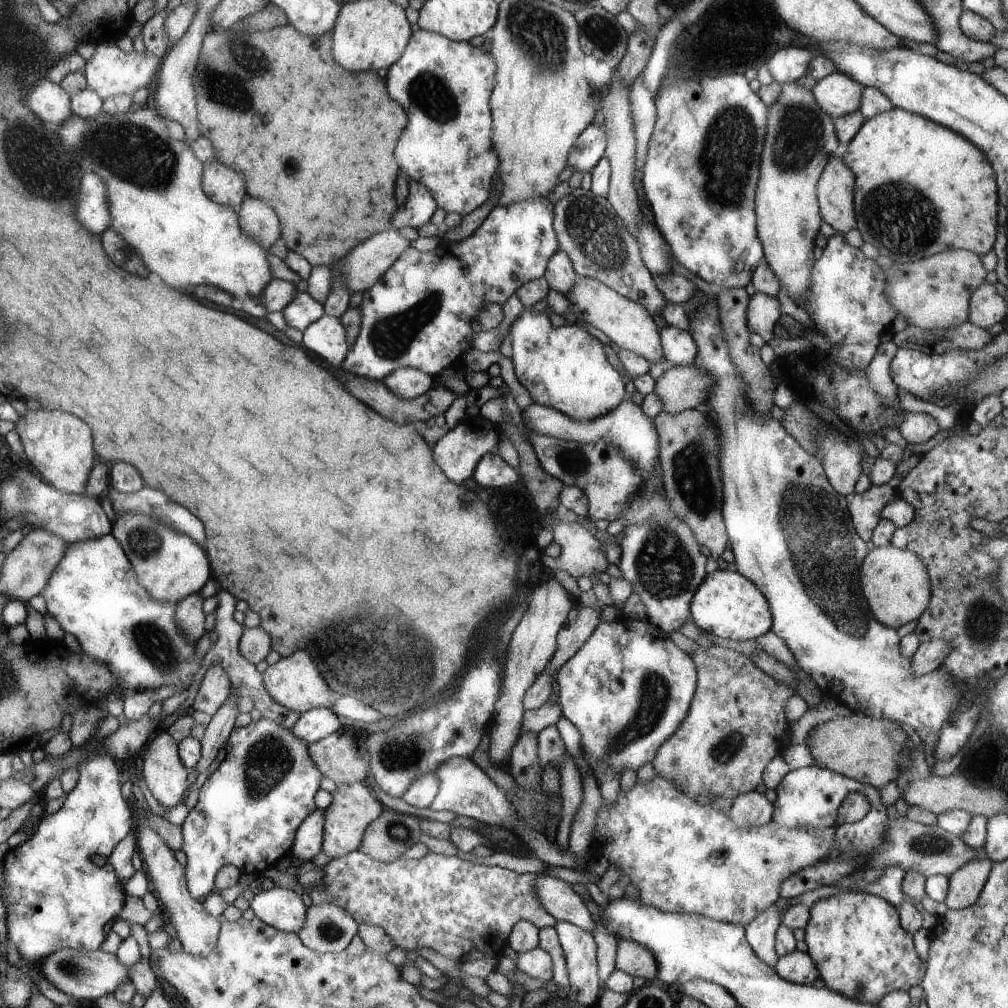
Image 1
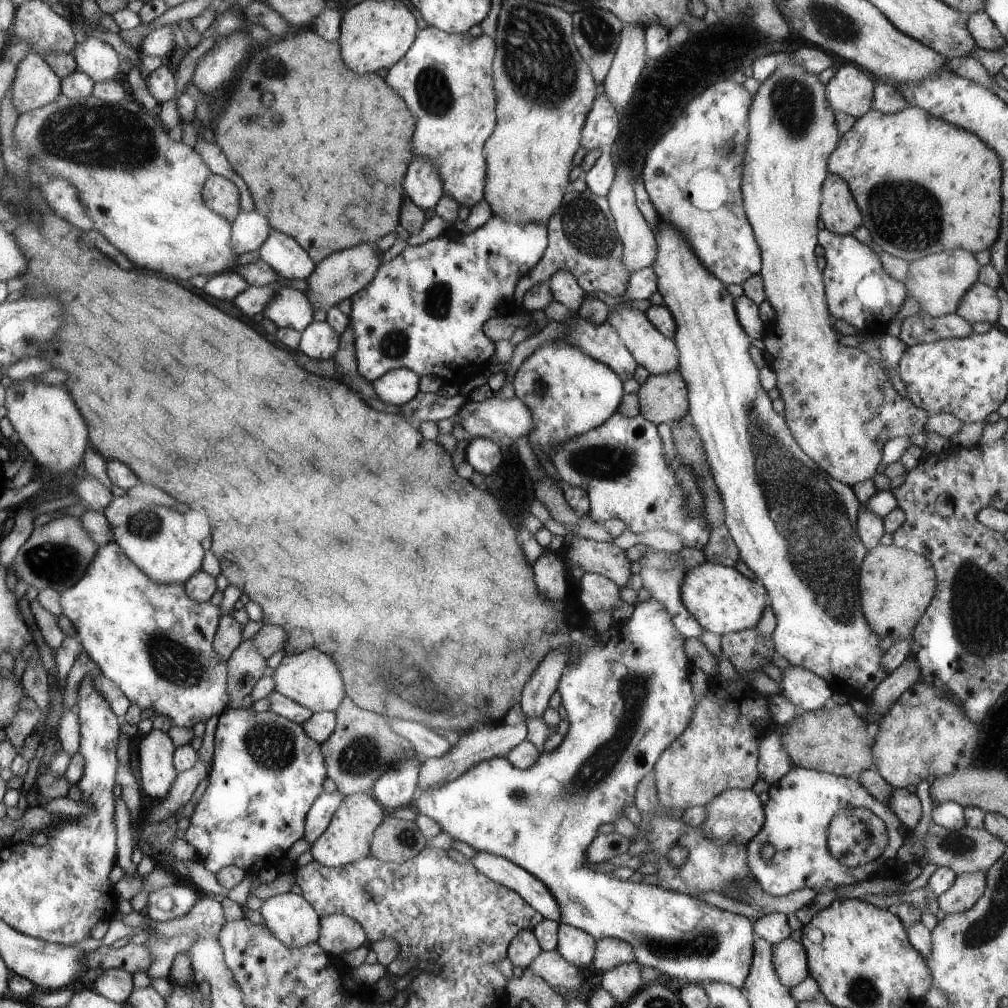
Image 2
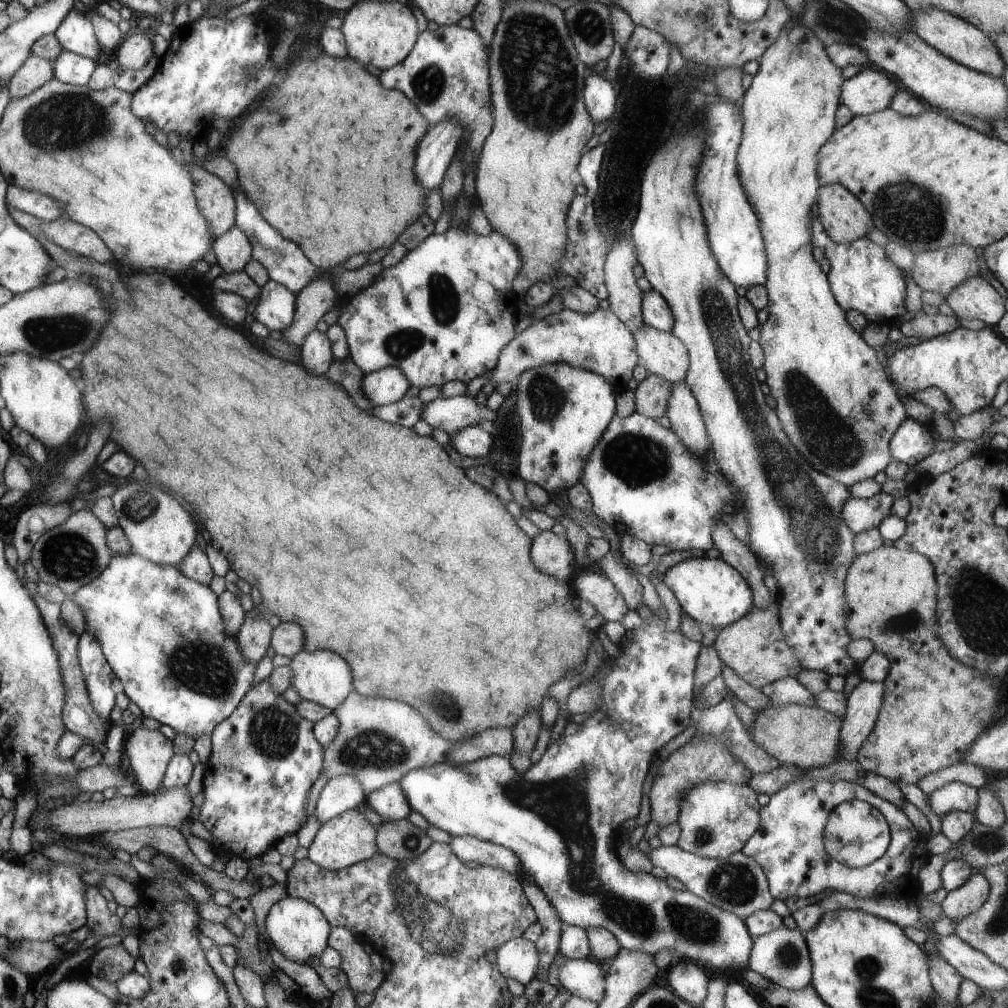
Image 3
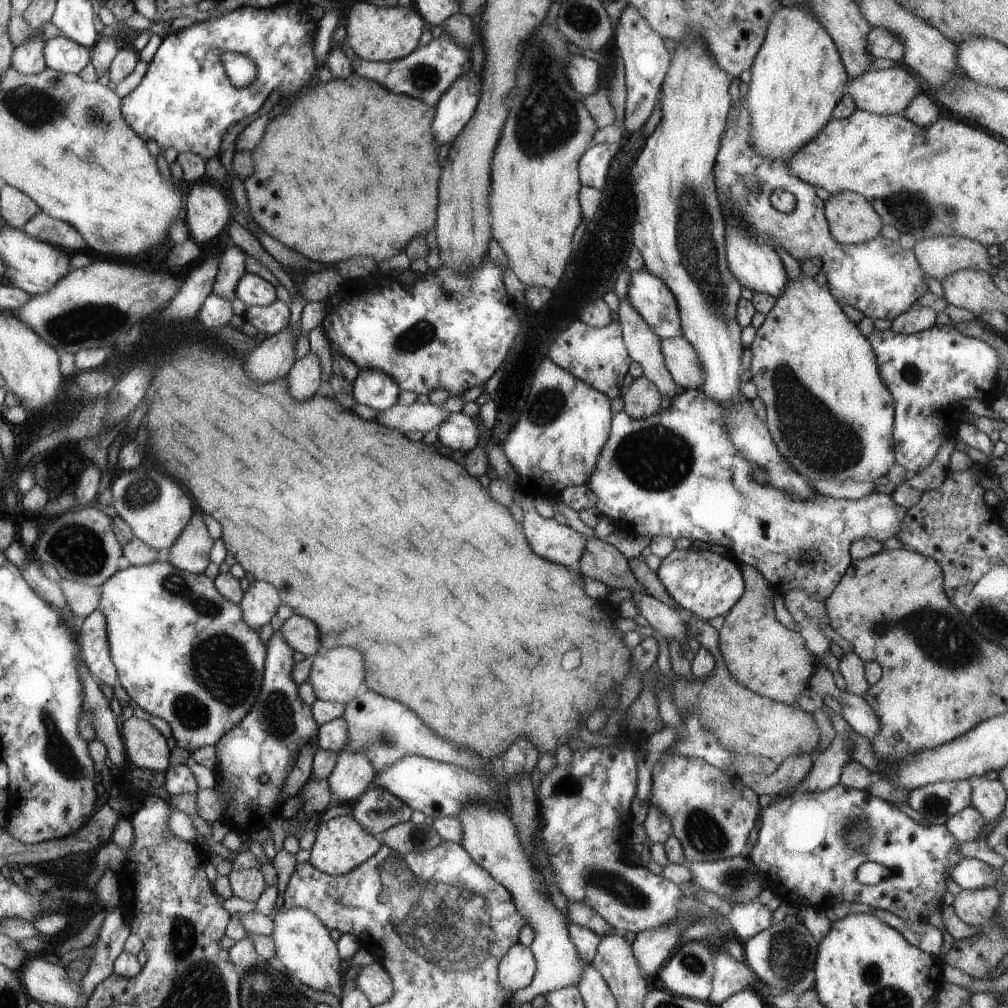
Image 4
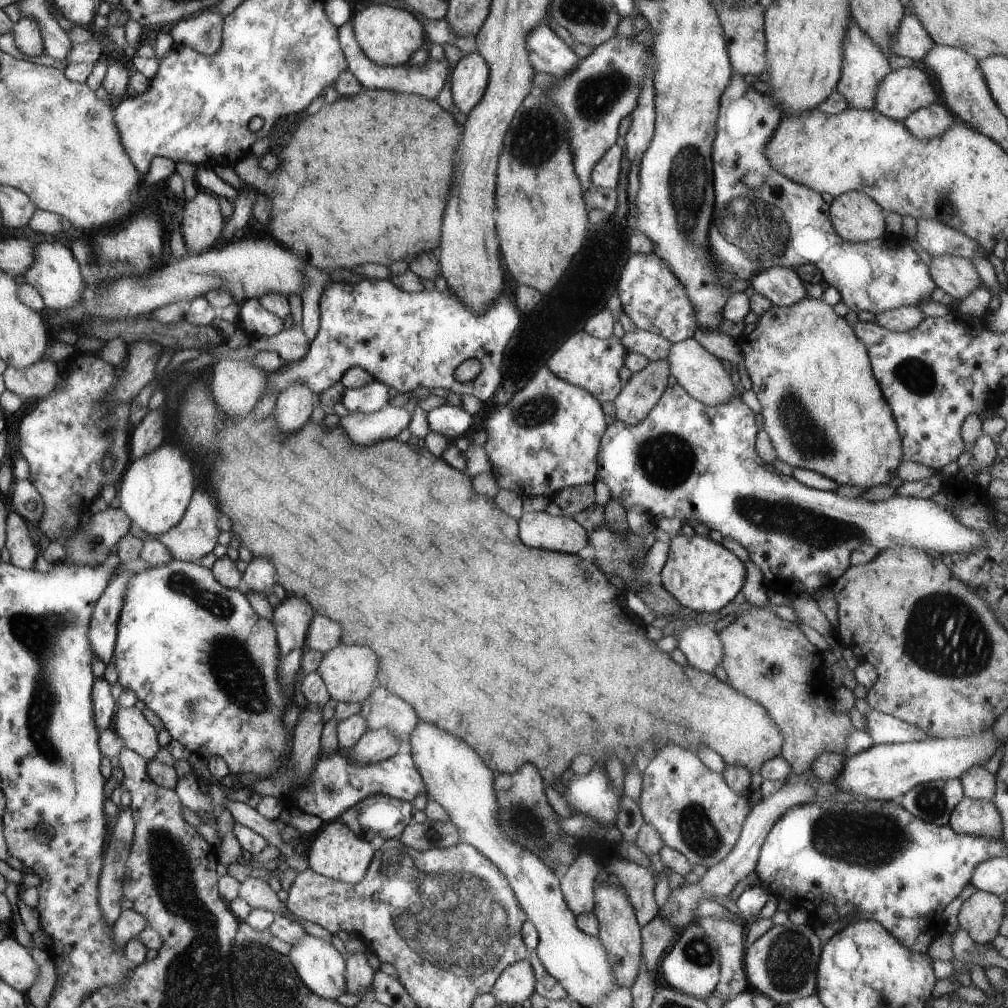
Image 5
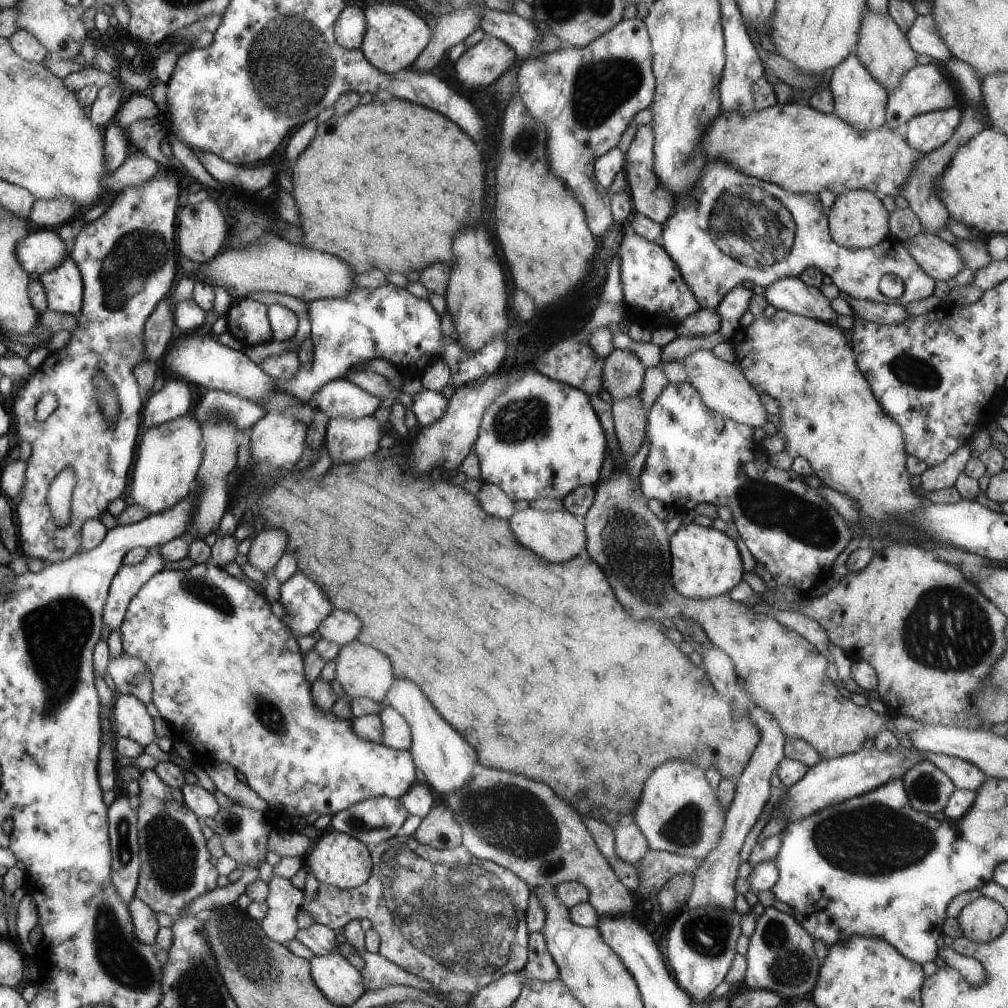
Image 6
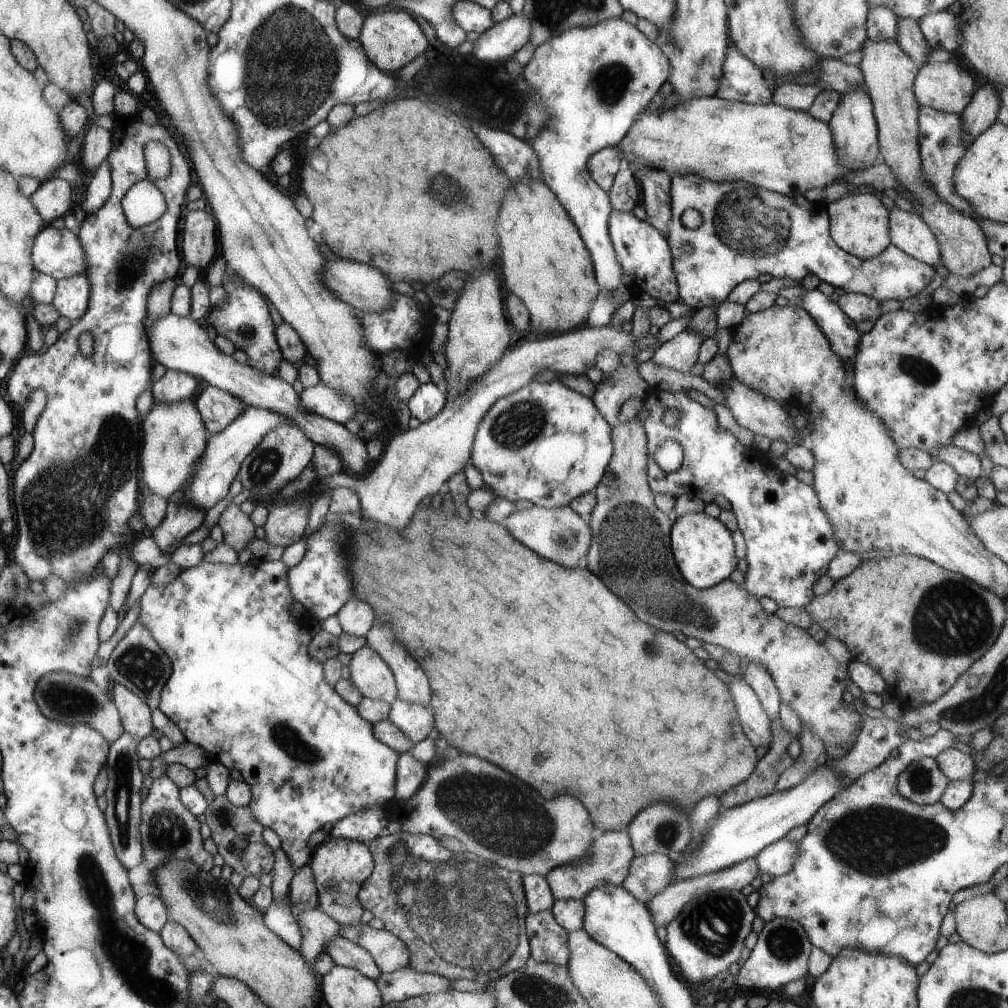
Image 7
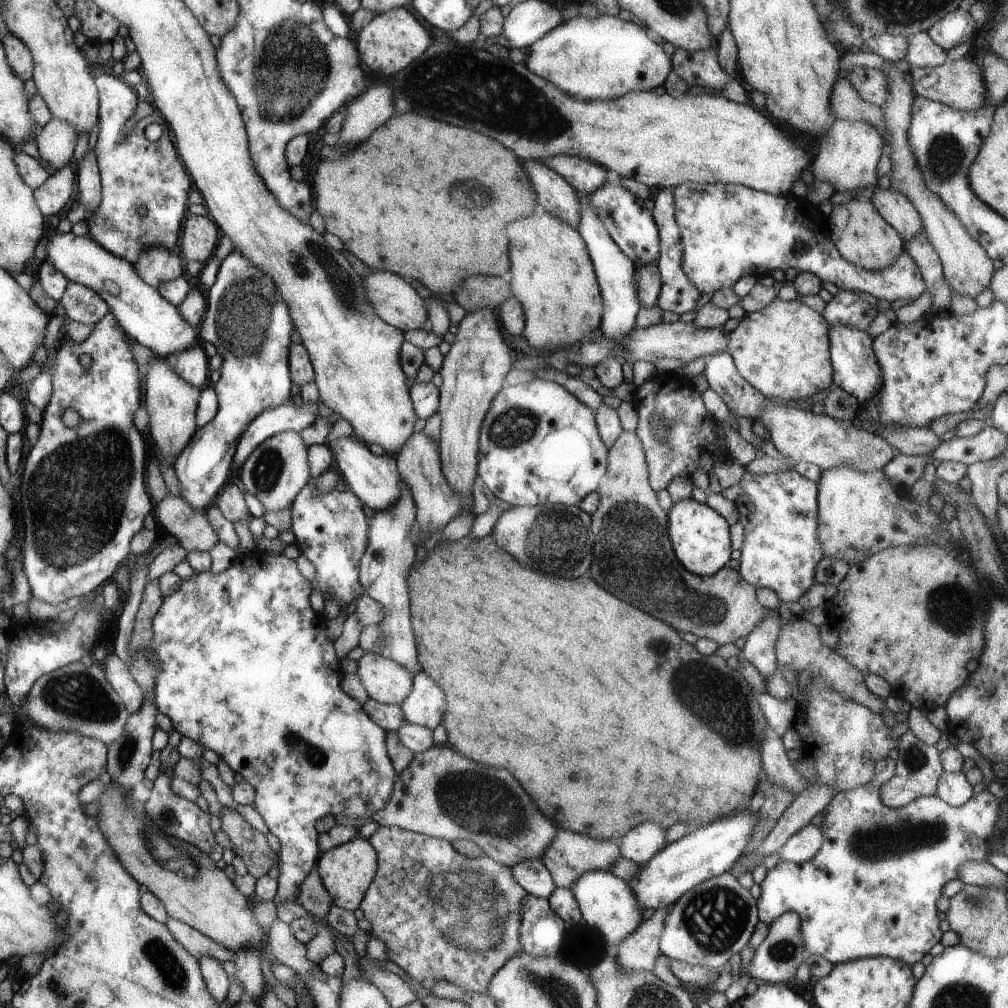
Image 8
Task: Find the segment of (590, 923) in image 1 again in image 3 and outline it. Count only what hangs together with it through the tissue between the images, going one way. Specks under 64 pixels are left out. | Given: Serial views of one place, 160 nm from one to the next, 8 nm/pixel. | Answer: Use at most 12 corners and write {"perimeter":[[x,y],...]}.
{"perimeter":[[450,835],[462,860],[498,867],[521,882],[524,868],[507,848],[477,836]]}

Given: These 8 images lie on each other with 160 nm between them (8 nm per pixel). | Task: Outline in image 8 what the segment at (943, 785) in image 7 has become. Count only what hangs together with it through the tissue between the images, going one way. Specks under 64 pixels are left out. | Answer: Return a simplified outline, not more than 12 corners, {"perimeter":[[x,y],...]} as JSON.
{"perimeter":[[911,730],[898,742],[883,803],[899,807],[934,795],[943,773],[935,745]]}

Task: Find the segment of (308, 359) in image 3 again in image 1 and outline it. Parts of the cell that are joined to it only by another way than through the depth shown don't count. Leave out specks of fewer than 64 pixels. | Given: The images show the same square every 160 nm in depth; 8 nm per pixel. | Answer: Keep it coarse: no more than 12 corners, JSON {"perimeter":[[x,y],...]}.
{"perimeter":[[324,314],[301,346],[341,366],[350,344],[342,321]]}

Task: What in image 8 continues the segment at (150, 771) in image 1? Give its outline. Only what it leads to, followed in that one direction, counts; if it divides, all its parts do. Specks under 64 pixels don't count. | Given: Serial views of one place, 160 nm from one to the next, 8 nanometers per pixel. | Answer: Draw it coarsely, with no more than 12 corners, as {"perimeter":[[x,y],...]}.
{"perimeter":[[121,657],[98,663],[129,714],[140,710],[145,693]]}

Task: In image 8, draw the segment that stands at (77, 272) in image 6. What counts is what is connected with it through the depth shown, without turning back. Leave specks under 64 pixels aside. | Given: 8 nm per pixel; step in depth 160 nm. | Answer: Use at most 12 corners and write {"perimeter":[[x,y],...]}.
{"perimeter":[[70,281],[59,302],[70,317],[96,324],[108,302]]}

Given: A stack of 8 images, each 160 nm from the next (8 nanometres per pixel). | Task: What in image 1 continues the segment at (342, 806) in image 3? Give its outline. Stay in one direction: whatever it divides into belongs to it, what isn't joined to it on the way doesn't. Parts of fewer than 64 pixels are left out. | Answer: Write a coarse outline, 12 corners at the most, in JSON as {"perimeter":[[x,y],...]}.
{"perimeter":[[325,812],[298,827],[292,856],[311,861],[322,848]]}

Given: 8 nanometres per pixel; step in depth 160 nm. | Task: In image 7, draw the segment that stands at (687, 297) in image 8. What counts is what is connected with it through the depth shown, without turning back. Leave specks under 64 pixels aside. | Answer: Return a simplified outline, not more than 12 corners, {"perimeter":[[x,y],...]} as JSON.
{"perimeter":[[636,172],[639,203],[664,237],[671,220],[671,177]]}

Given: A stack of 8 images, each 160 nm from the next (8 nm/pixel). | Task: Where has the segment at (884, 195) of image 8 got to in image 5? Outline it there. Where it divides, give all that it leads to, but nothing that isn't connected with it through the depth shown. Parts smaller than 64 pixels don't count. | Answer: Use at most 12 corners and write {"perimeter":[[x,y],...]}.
{"perimeter":[[932,257],[929,275],[953,302],[981,287],[974,263]]}

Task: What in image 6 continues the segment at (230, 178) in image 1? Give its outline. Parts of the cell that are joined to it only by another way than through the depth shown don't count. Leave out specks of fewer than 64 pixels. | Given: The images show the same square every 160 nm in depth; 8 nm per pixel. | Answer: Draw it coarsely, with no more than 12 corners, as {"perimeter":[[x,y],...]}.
{"perimeter":[[214,200],[184,206],[178,248],[211,261],[228,226]]}

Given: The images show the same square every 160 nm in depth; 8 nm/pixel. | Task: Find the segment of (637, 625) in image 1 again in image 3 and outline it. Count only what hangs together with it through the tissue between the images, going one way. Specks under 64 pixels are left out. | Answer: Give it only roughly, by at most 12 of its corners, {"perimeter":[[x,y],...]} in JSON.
{"perimeter":[[656,622],[597,710],[509,756],[399,781],[449,835],[510,849],[569,925],[748,969],[743,919],[622,865],[703,645]]}

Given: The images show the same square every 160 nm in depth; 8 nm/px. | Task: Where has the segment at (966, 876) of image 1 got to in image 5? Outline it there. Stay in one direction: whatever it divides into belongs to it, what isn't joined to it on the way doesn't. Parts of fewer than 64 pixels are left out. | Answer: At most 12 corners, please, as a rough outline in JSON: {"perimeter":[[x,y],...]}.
{"perimeter":[[978,891],[963,902],[958,922],[976,944],[999,935],[1007,908]]}

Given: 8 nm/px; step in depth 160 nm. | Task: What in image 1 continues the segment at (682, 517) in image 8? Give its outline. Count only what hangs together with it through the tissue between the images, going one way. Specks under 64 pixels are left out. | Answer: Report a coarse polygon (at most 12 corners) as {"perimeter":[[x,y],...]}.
{"perimeter":[[738,570],[708,573],[690,603],[705,633],[754,640],[772,626]]}

